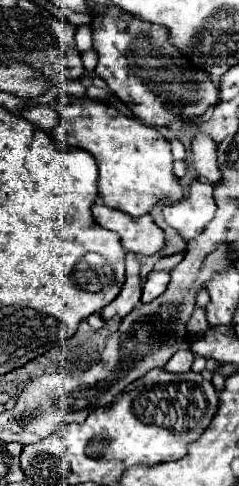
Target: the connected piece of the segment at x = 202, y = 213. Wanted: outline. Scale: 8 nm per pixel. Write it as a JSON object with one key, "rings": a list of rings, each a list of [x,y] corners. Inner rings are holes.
{"rings":[[[191,182],[185,198],[177,204],[167,204],[163,208],[165,222],[173,226],[185,240],[201,234],[201,228],[213,220],[217,204],[213,200],[213,186],[207,182]]]}

